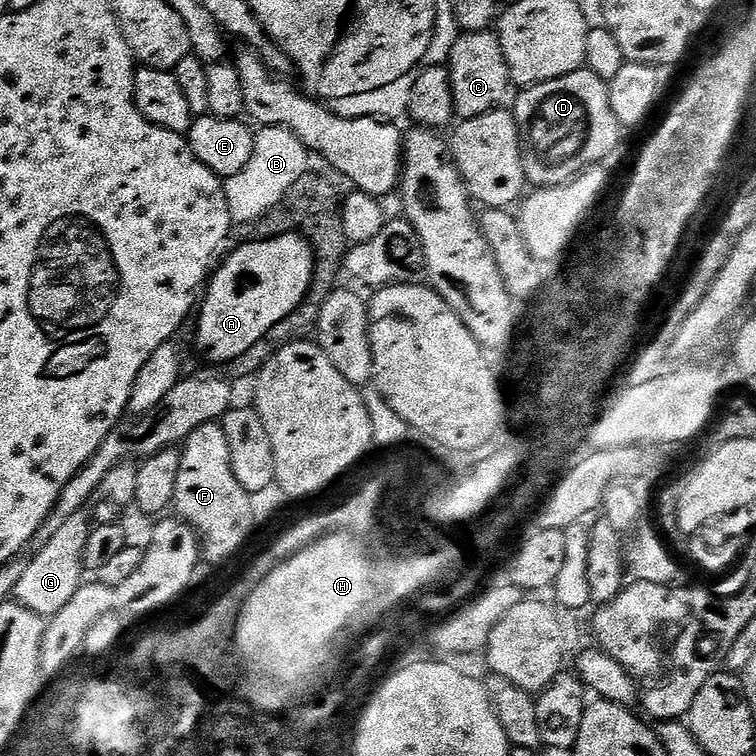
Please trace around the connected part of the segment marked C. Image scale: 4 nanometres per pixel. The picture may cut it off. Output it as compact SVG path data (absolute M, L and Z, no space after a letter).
M495 31L464 32L457 35L446 67L450 74L450 86L454 94L454 110L460 120L478 118L487 112L497 111L512 84L506 66L506 54L502 54L500 37Z

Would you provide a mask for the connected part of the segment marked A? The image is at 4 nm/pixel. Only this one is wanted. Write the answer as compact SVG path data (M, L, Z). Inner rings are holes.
M295 231L272 237L268 241L241 243L239 247L229 254L228 261L221 268L219 265L215 269L203 293L204 305L201 308L199 305L198 308L200 321L196 324L196 344L212 364L228 364L239 356L247 357L250 346L261 343L268 332L278 326L278 322L287 318L304 301L308 288L312 285L312 271L316 269L316 258L311 243Z

